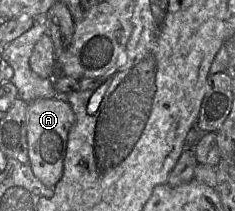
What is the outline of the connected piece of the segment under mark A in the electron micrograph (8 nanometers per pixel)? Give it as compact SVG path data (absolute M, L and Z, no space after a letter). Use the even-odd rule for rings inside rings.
M39 98L29 103L26 136L29 165L45 186L54 187L63 175L68 133L74 123L74 113L67 101Z

